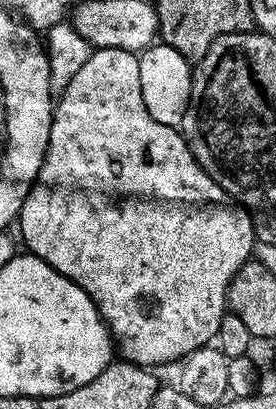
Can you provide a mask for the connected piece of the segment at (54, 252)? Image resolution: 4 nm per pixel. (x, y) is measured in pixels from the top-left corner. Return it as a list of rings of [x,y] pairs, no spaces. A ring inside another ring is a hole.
[[[95,48],[90,58],[80,67],[80,71],[76,71],[72,83],[66,85],[54,107],[44,163],[38,172],[38,180],[28,191],[22,210],[18,212],[16,229],[22,232],[22,237],[26,240],[25,248],[29,252],[72,279],[92,298],[107,329],[116,338],[117,352],[125,360],[134,365],[155,367],[154,365],[166,365],[169,361],[181,362],[189,353],[211,344],[217,338],[220,319],[228,312],[228,287],[236,271],[240,271],[245,261],[251,260],[256,249],[256,238],[249,213],[213,181],[204,171],[204,167],[200,167],[181,132],[173,125],[156,123],[156,119],[148,115],[148,107],[144,107],[144,95],[140,95],[138,58],[138,53],[129,53],[126,49]]]

